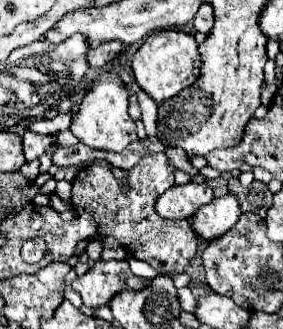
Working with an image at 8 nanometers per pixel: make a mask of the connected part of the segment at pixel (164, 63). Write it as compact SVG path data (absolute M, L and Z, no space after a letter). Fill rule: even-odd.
M158 31L152 33L144 45L134 53L132 71L134 79L144 93L148 93L156 103L178 95L184 87L190 87L200 77L200 55L198 45L192 35L184 31Z

